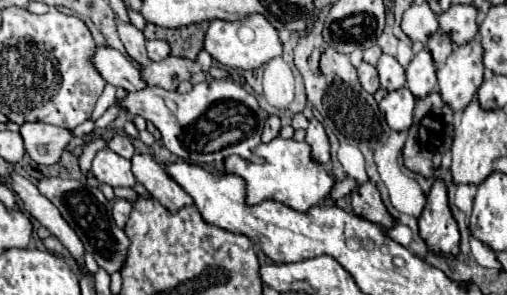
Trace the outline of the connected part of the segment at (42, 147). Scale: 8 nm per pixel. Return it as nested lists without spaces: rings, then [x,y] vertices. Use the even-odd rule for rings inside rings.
[[[22,123],[20,135],[24,141],[26,153],[36,161],[38,165],[52,165],[60,161],[62,151],[70,143],[72,135],[64,127],[44,125],[44,123]]]

